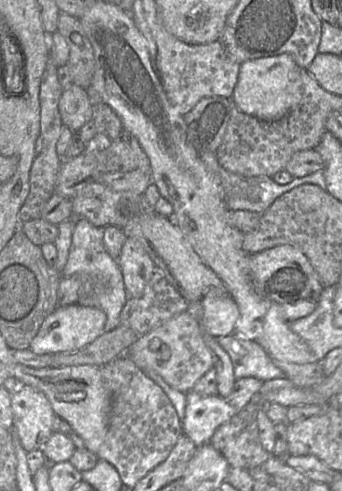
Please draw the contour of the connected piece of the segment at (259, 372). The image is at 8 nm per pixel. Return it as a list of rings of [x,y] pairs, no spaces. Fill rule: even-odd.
[[[238,331],[216,339],[231,359],[236,381],[243,377],[255,377],[263,382],[286,378],[265,349],[253,339],[245,338]]]

